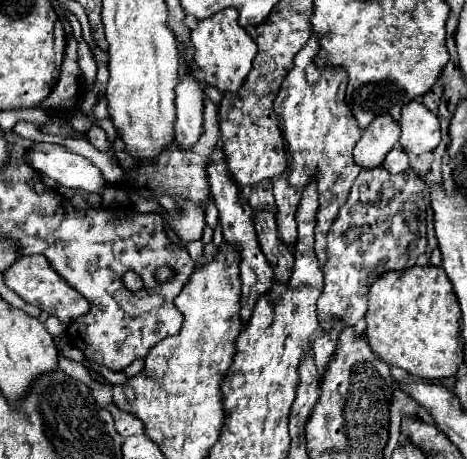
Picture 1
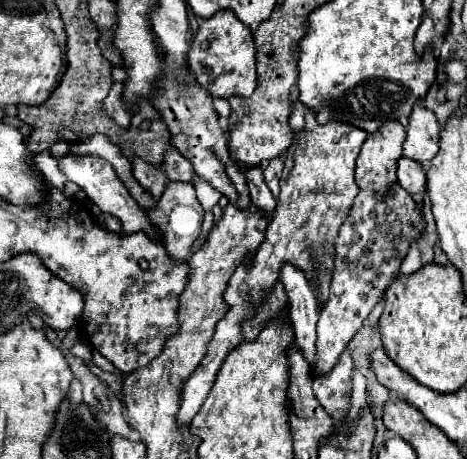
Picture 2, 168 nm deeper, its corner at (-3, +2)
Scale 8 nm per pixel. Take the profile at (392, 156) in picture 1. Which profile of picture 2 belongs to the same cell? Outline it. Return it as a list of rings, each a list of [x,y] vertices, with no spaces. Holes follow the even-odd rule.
[[[402,157],[398,161],[398,181],[412,195],[426,193],[426,171],[420,163],[416,163],[412,159]]]

